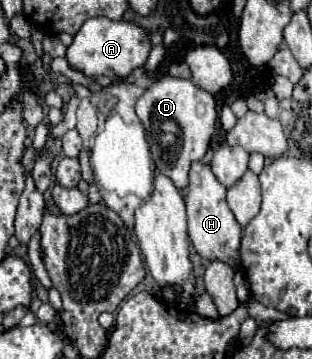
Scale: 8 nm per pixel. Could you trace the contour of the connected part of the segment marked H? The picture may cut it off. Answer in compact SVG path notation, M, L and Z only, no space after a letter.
M196 162L190 170L190 184L184 190L186 212L188 212L188 236L196 252L206 260L220 260L230 268L236 268L240 262L240 236L242 226L234 218L232 210L226 204L226 188L216 180L210 166Z

